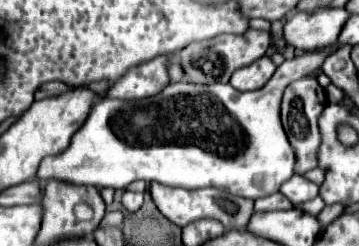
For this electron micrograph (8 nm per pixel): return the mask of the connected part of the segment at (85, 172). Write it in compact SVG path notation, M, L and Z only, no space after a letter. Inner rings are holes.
M332 44L326 48L318 48L312 52L304 52L292 60L284 60L276 74L268 80L268 84L254 92L236 92L230 84L190 84L190 82L170 82L160 94L144 98L144 100L118 100L118 98L102 98L98 100L82 128L72 136L70 146L52 158L44 158L40 164L40 178L46 182L48 178L64 178L64 182L72 184L90 184L96 188L126 188L134 180L144 182L160 182L168 186L180 186L188 190L196 188L220 188L230 194L242 198L260 198L266 194L274 194L280 190L282 182L290 180L294 174L294 150L286 138L286 132L280 122L280 98L284 88L316 72L322 62L334 54L340 46ZM180 108L196 110L198 116L190 116L194 124L188 132L178 132L178 112Z

